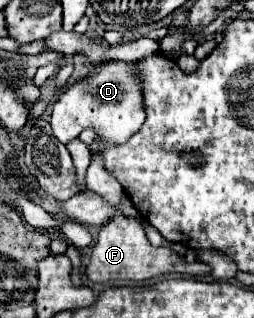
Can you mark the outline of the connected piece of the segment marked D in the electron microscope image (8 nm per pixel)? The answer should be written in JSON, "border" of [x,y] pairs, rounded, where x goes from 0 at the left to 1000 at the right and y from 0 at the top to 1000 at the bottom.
{"border":[[[402,189],[370,208],[378,208],[378,220],[346,226],[339,245],[291,258],[236,296],[236,308],[228,308],[228,415],[213,415],[213,428],[220,434],[315,428],[315,415],[339,403],[362,403],[378,415],[378,440],[354,459],[362,509],[339,541],[339,585],[346,585],[346,597],[394,610],[433,642],[465,642],[488,623],[488,597],[480,597],[472,572],[409,535],[402,478],[433,453],[488,453],[567,390],[575,352],[567,352],[567,308],[551,296],[559,270],[551,270],[551,252],[535,245],[543,214],[528,195]]]}

